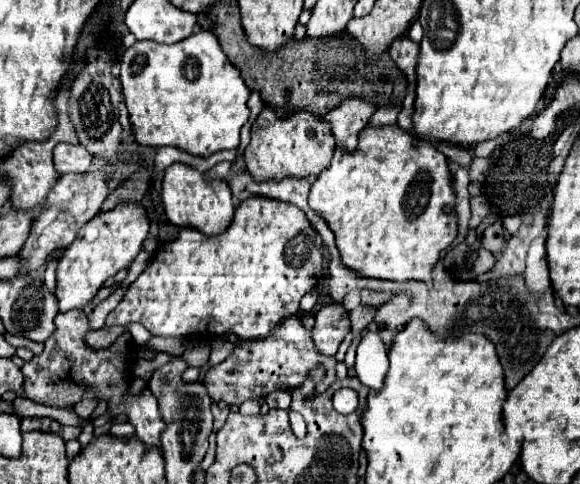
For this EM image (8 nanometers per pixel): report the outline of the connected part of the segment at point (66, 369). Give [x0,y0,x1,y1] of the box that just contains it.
[22,310,164,446]

